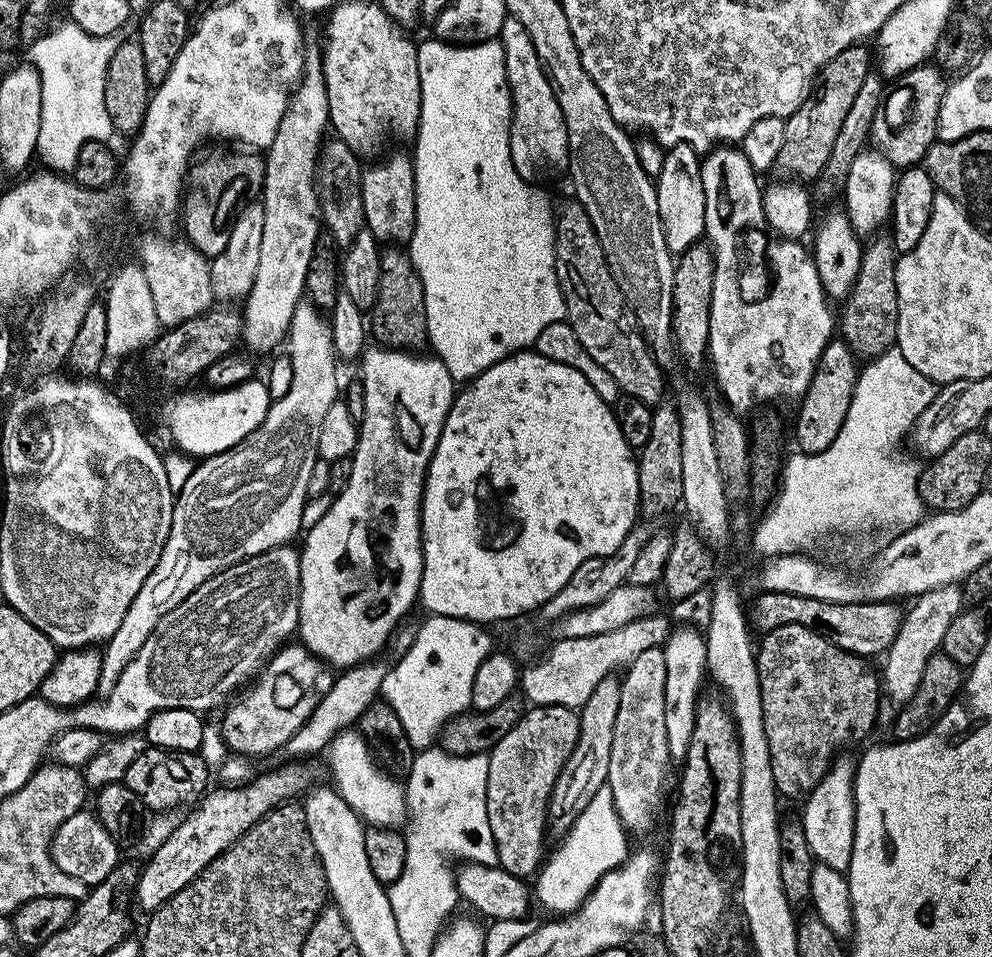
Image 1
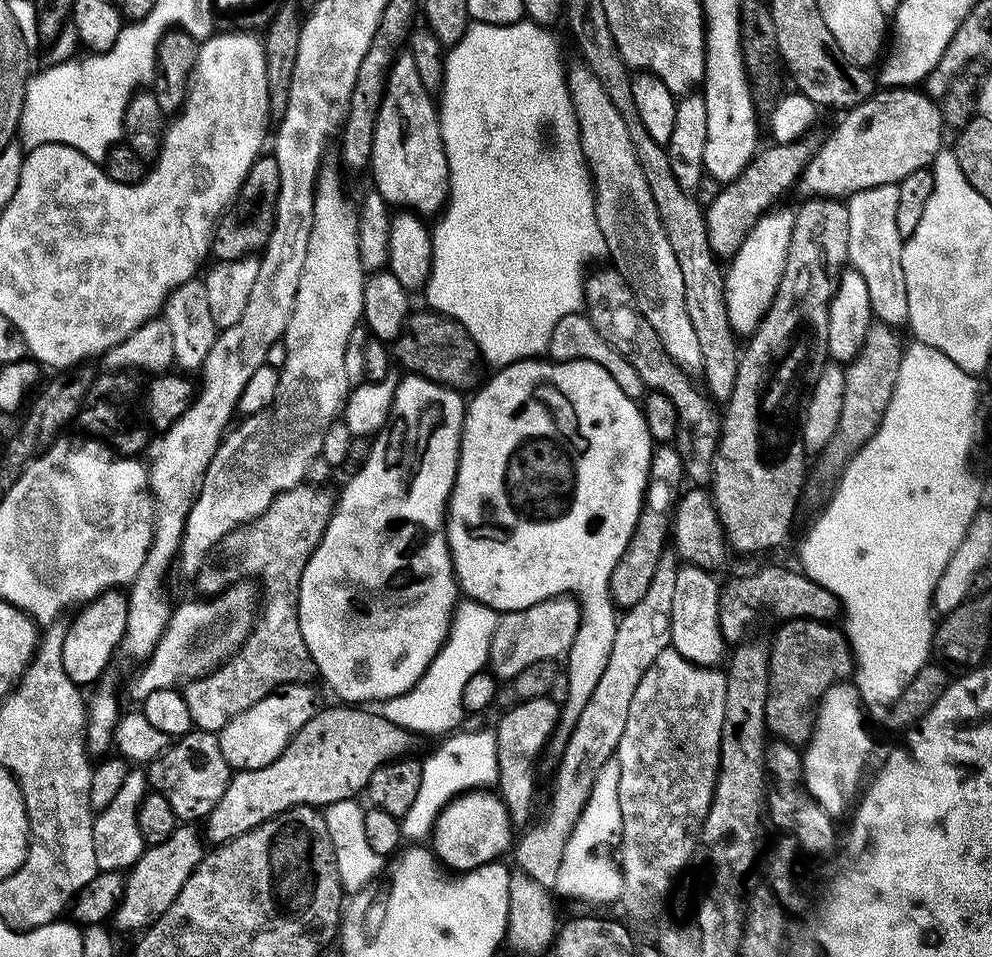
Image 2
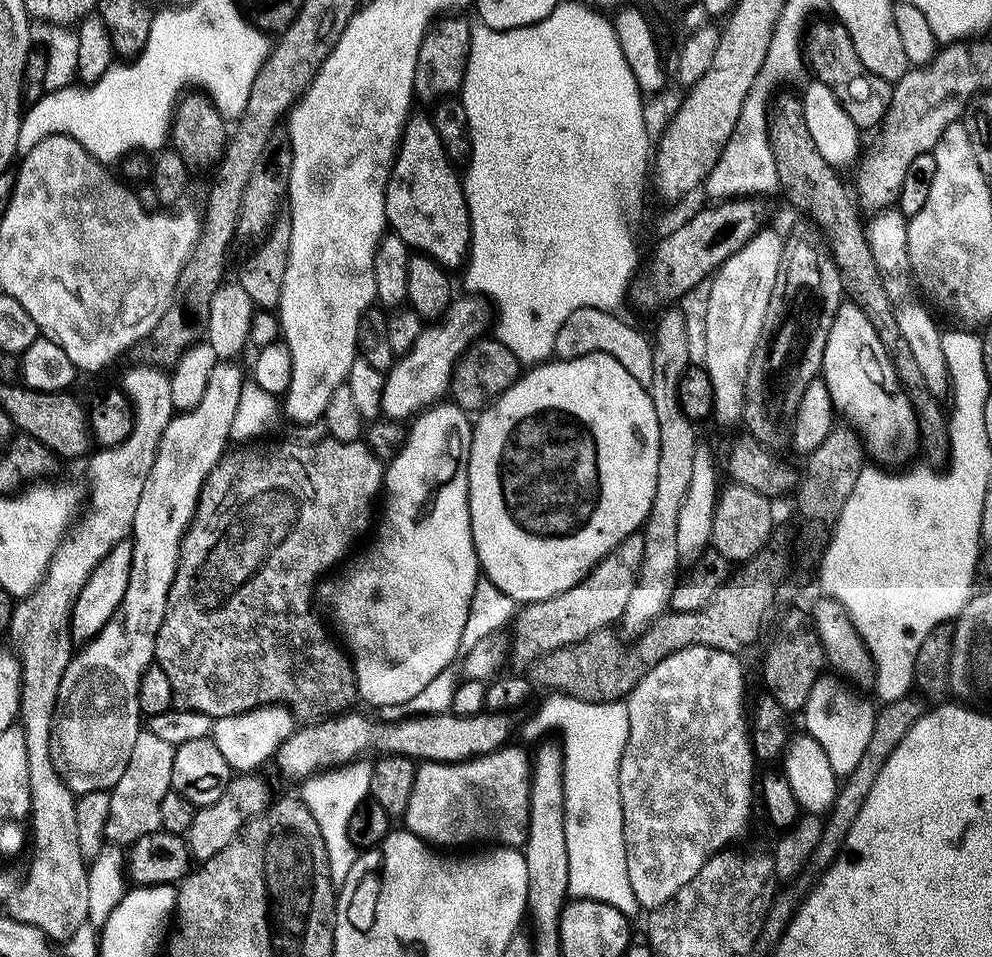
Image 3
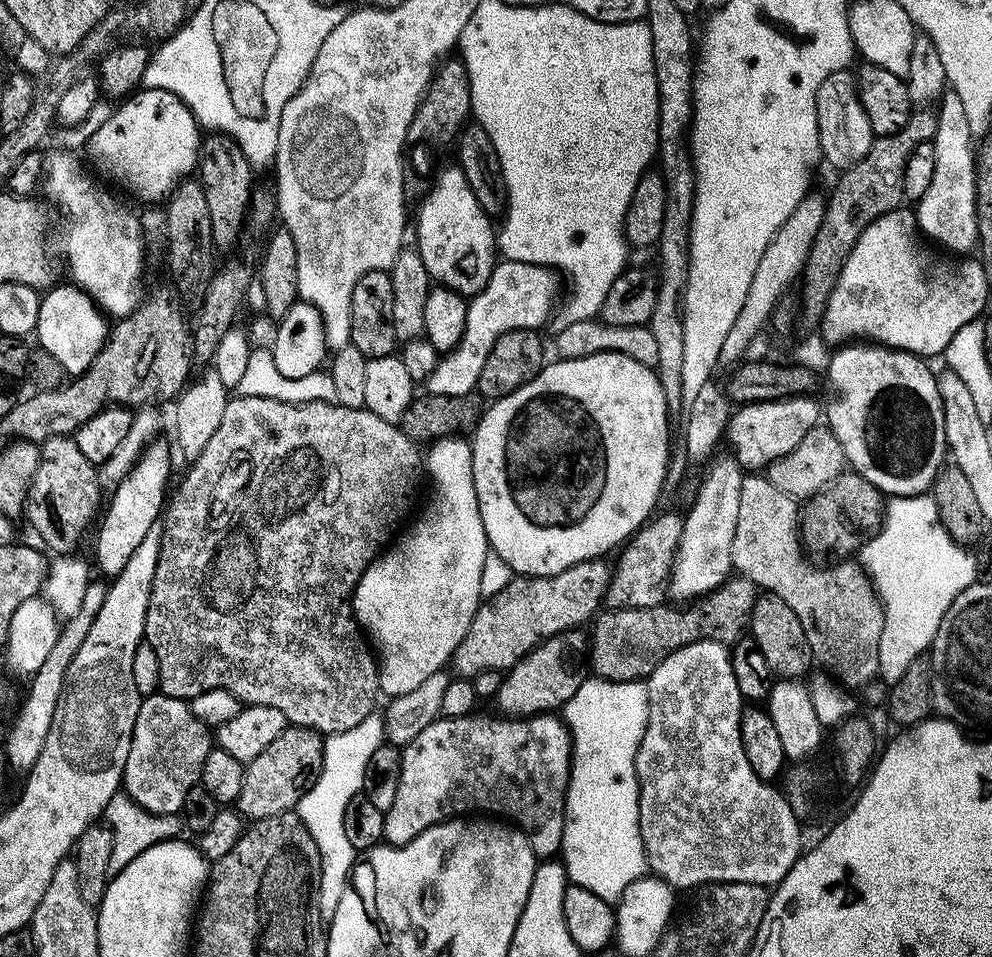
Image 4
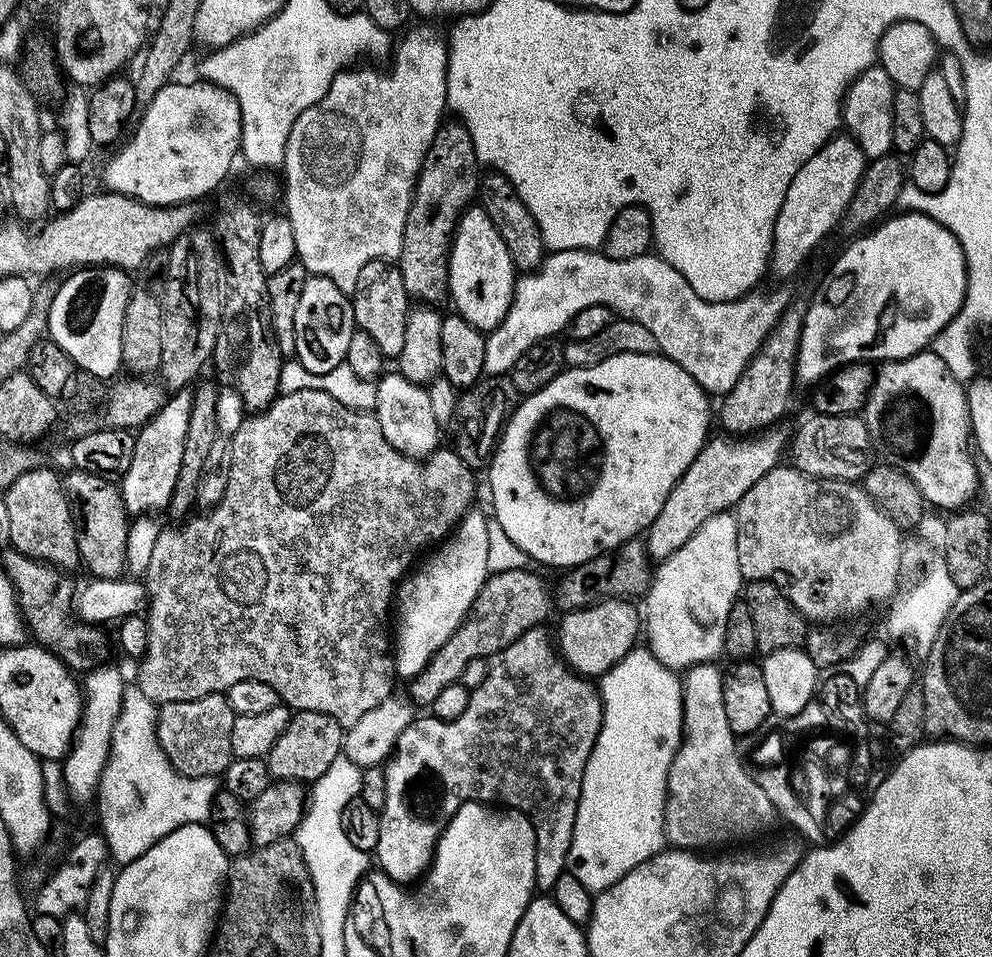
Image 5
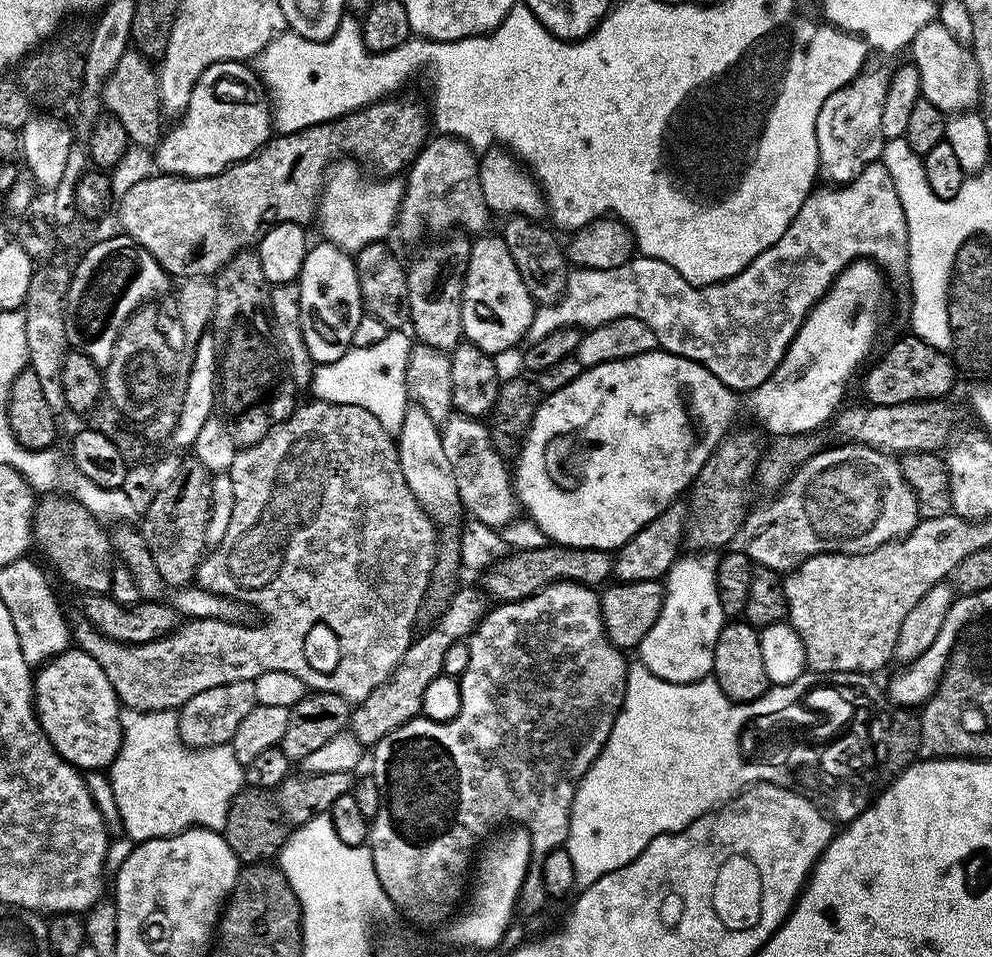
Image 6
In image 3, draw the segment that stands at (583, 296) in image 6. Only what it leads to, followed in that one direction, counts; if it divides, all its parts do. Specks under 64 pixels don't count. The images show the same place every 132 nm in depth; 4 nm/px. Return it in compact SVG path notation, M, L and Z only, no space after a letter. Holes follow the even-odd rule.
M472 294L453 299L447 312L429 326L421 327L413 345L387 369L384 377L384 389L380 394L380 412L397 422L403 416L411 417L420 409L434 404L440 396L449 391L452 382L452 370L468 345L477 339L476 300Z

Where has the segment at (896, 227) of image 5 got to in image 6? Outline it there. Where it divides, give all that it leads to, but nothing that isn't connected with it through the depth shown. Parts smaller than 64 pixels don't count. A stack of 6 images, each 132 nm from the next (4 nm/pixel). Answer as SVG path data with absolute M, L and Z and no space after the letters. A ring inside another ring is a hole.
M856 260L844 267L842 274L838 274L836 281L829 286L828 293L812 307L808 317L804 319L804 325L792 339L790 354L784 357L784 361L766 382L747 393L746 400L752 403L752 412L760 419L759 427L765 433L773 432L776 436L786 438L810 434L814 428L820 427L828 419L831 421L837 415L841 407L840 399L848 388L848 379L867 358L868 351L876 340L876 331L880 328L880 307L884 304L884 280L886 281L885 273L872 261Z

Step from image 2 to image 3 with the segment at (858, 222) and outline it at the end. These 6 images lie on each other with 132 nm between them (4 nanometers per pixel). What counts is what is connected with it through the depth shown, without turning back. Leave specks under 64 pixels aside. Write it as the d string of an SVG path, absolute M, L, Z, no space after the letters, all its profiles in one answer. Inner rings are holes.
M896 206L879 209L873 216L876 217L869 224L867 221L866 237L870 254L880 268L880 275L886 281L888 294L895 301L898 330L902 330L902 338L906 338L906 343L910 345L910 354L914 354L914 359L922 370L922 378L928 391L937 398L947 397L950 392L950 381L946 358L942 354L942 328L936 325L935 318L918 301L904 300L914 292L908 266L908 220Z

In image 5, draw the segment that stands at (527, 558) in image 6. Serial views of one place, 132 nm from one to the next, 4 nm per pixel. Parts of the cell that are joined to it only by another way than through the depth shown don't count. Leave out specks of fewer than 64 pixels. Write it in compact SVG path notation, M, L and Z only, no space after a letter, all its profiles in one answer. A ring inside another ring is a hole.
M633 538L618 547L590 558L581 564L575 564L563 573L560 585L555 585L554 600L561 609L588 608L603 600L630 600L636 596L647 597L652 584L654 564L648 554L648 545L643 539Z

